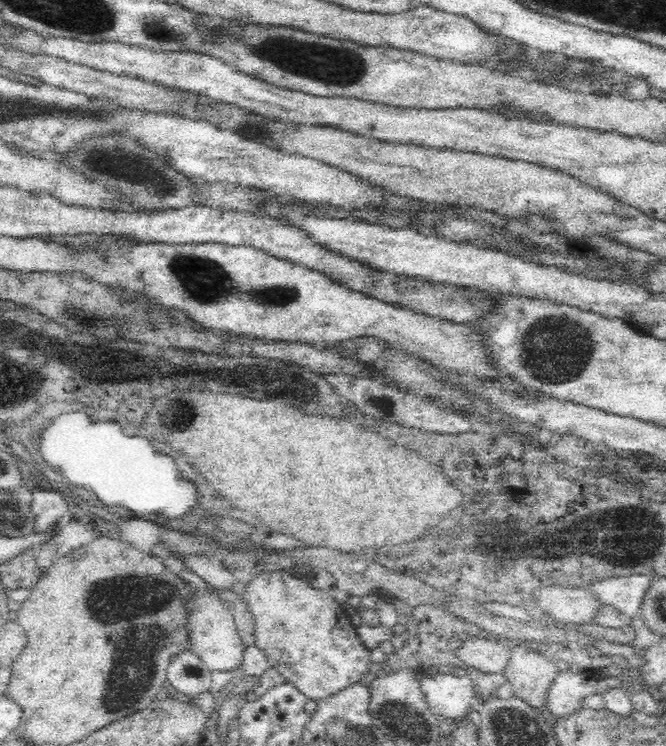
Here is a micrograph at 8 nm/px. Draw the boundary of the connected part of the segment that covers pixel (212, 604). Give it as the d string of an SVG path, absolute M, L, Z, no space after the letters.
M198 590L198 598L192 602L189 612L189 641L191 650L194 651L202 662L211 671L220 672L238 671L243 663L245 648L242 637L239 635L235 618L228 612L226 606L221 602L219 595L209 590Z

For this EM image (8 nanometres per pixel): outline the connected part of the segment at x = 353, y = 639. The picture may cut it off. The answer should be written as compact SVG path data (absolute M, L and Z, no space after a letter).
M289 569L255 575L245 584L243 598L248 601L255 620L255 645L267 654L269 665L308 698L330 698L348 686L360 682L370 668L370 649L358 637L357 625L349 621L346 608L327 591L311 587L304 576L292 575Z

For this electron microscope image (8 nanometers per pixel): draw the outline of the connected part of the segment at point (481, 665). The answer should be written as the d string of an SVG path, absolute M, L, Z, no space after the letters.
M482 634L482 636L474 636L467 638L461 646L455 651L459 658L459 664L466 667L470 666L484 673L502 673L504 668L507 667L510 658L510 645L505 643L504 640L493 639Z

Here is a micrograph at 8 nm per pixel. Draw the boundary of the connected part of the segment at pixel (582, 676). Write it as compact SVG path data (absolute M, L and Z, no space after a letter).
M596 670L559 671L547 692L548 711L557 717L569 717L586 709L583 700L622 686L622 677L600 676Z

